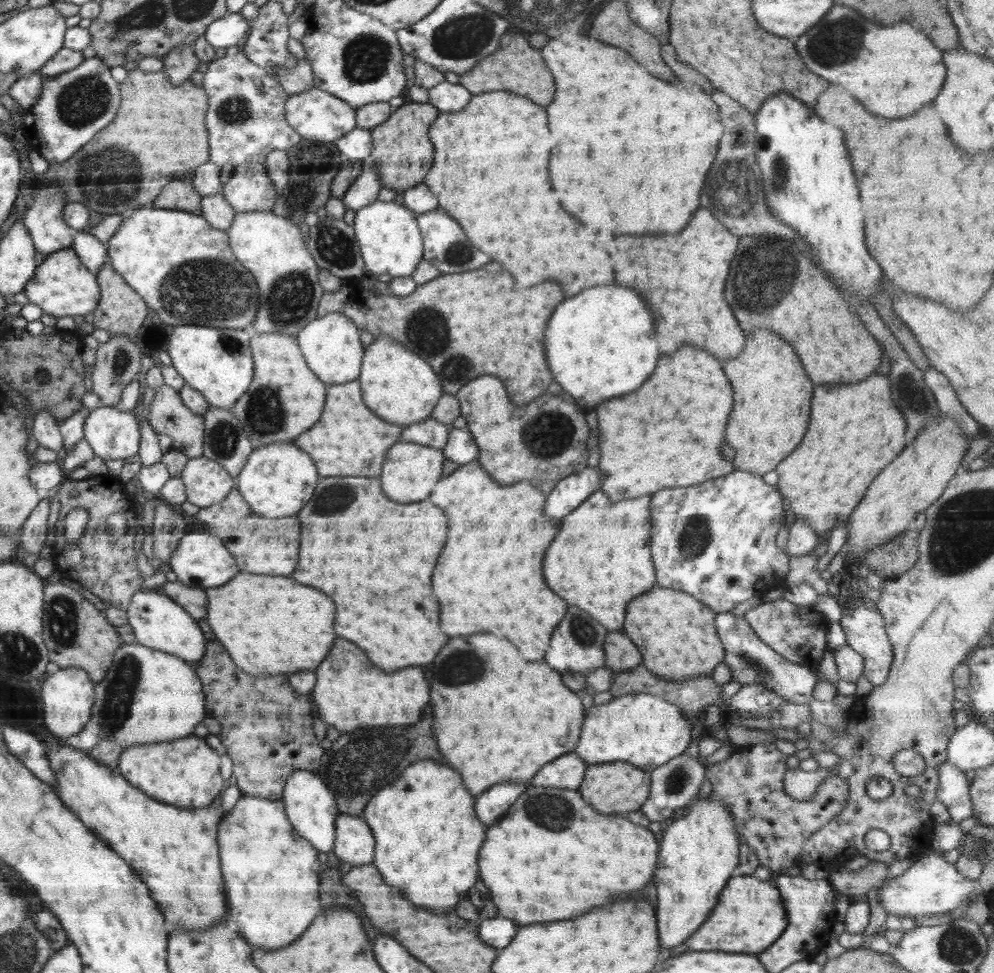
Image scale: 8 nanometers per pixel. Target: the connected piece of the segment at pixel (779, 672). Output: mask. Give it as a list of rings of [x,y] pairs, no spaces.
[[[730,611],[717,613],[715,626],[720,642],[726,651],[723,663],[731,672],[731,680],[735,680],[743,686],[747,684],[763,684],[773,690],[780,699],[786,703],[808,705],[814,700],[813,690],[817,678],[817,669],[802,666],[786,660],[780,656],[771,646],[762,642],[754,630],[750,628],[743,616],[736,616]]]

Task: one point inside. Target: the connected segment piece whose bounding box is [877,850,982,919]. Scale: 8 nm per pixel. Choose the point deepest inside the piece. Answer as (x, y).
(931, 885)

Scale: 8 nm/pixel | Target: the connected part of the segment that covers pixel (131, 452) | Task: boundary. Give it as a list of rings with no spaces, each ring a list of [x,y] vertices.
[[[98,406],[85,420],[83,428],[84,440],[92,447],[95,456],[105,460],[120,460],[137,456],[140,452],[141,428],[131,411],[120,410],[117,406]]]

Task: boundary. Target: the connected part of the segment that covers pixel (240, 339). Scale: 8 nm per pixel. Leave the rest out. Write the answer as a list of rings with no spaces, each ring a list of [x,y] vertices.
[[[178,326],[168,339],[167,352],[172,367],[185,380],[185,384],[206,398],[209,406],[231,408],[248,390],[254,378],[250,330],[216,328],[213,326]]]

